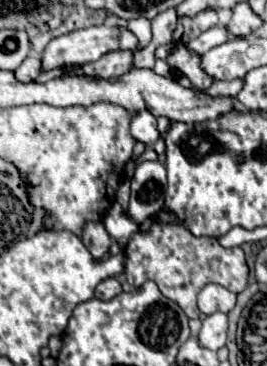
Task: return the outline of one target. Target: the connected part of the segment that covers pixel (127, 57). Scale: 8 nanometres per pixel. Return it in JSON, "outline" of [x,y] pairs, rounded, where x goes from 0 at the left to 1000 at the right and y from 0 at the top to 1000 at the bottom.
{"outline":[[[431,139],[386,150],[371,167],[303,178],[288,194],[273,194],[273,205],[348,205],[408,216],[476,199],[491,183],[498,183],[498,139]]]}

